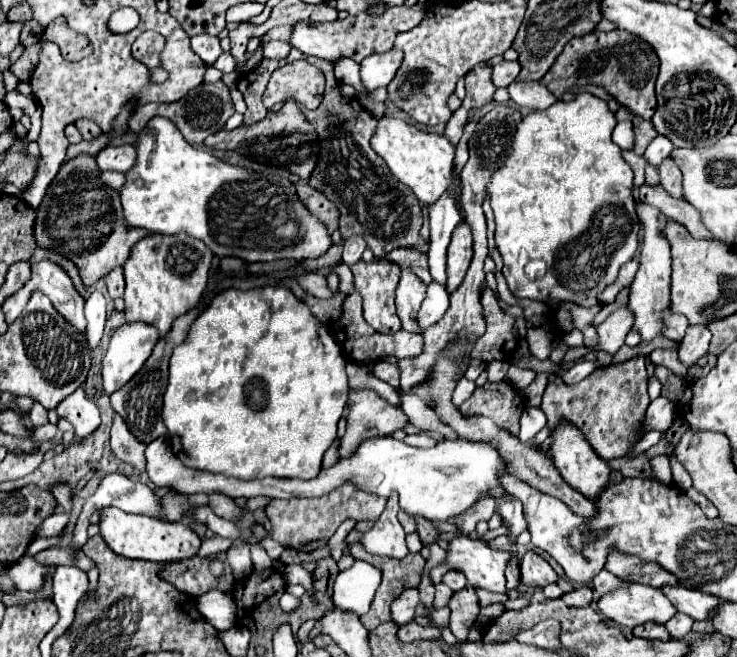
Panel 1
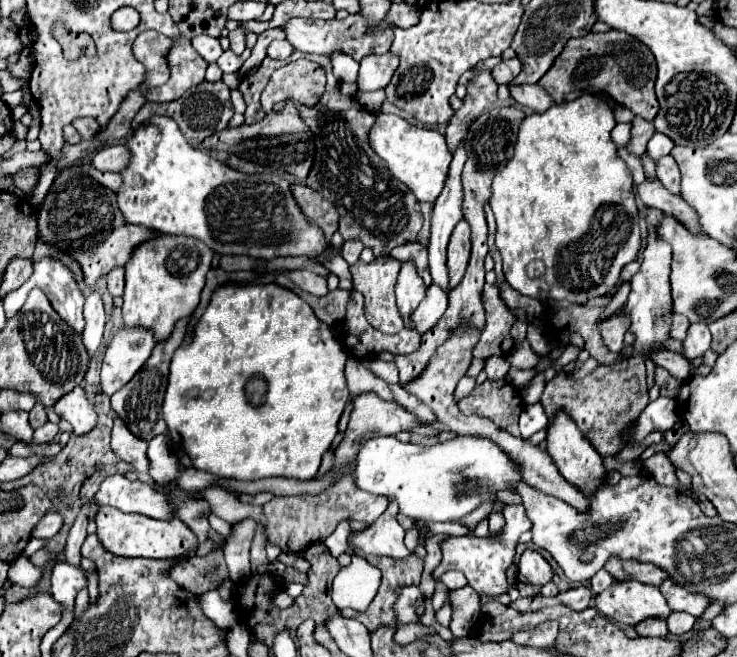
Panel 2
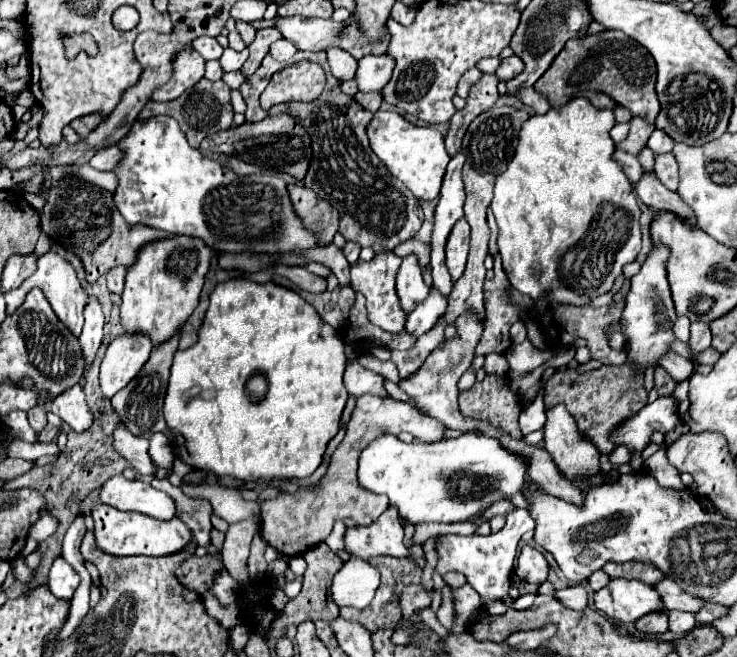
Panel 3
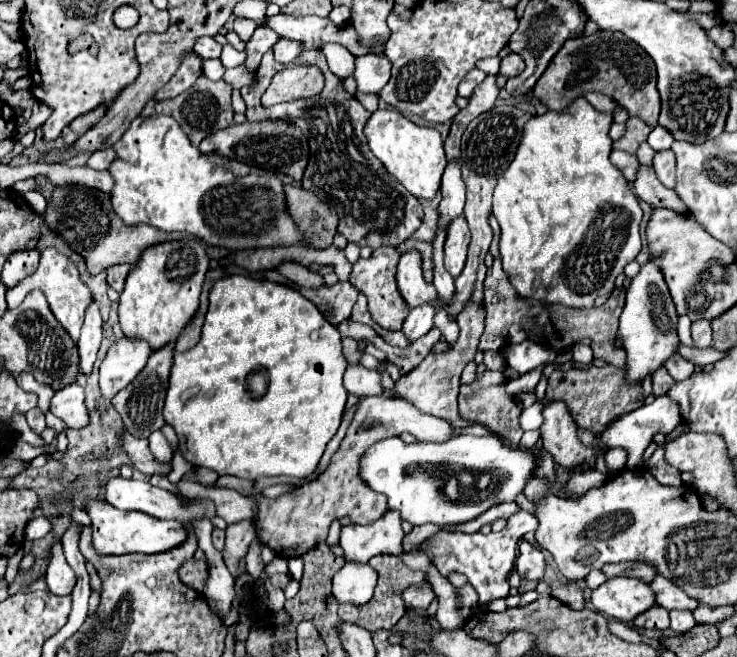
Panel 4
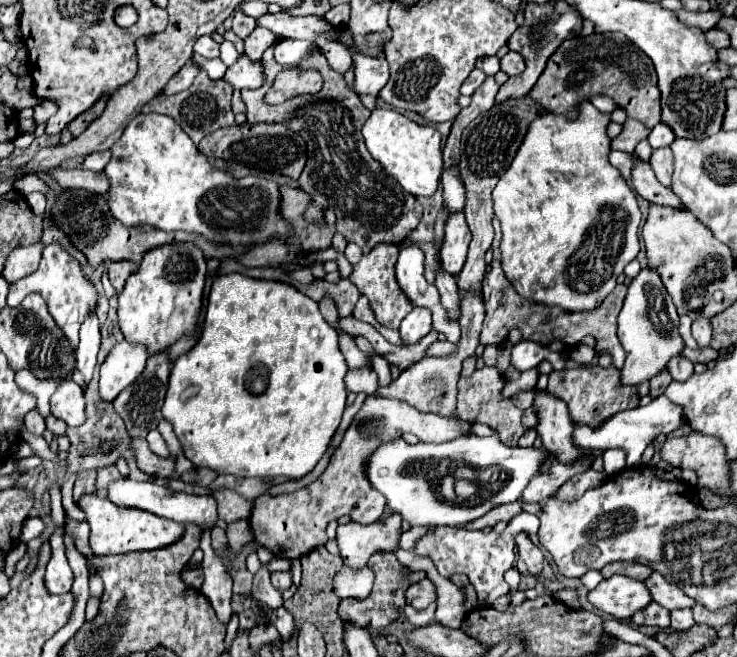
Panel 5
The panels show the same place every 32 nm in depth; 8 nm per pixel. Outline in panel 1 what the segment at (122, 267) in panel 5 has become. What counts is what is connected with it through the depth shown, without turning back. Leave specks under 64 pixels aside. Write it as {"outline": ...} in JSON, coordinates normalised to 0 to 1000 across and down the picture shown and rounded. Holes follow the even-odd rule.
{"outline":[[[155,408],[147,420],[144,420],[144,432],[147,432],[147,444],[152,454],[163,454],[168,447],[168,414],[166,408]]]}

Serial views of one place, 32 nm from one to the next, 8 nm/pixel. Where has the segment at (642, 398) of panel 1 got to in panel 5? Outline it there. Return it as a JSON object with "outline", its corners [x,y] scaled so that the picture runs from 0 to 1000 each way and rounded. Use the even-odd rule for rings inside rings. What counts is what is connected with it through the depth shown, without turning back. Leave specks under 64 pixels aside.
{"outline":[[[803,557],[798,563],[776,563],[773,560],[773,563],[749,566],[746,578],[744,578],[744,597],[752,603],[760,603],[771,615],[771,624],[773,624],[773,633],[779,642],[811,648],[830,630],[866,618],[866,600],[863,600],[866,591],[844,588],[839,578],[839,569],[841,566],[836,557],[828,557],[828,560]]]}

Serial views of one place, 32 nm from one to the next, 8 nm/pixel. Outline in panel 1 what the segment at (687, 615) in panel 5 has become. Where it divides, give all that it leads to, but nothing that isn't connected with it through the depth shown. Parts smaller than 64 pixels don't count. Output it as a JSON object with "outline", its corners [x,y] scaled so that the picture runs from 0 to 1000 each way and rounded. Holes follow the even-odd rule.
{"outline":[[[920,932],[917,938],[912,938],[912,944],[906,944],[904,956],[912,971],[928,971],[939,959],[939,950],[942,950],[942,944],[936,938],[928,938]]]}

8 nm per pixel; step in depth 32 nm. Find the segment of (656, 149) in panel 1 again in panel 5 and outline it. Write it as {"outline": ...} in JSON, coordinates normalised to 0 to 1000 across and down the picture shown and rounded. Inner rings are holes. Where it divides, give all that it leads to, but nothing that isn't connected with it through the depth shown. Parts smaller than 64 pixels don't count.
{"outline":[[[893,186],[887,195],[885,195],[885,201],[882,201],[882,207],[879,207],[879,213],[882,213],[882,222],[885,225],[898,225],[898,222],[909,222],[912,216],[915,216],[915,201],[912,201],[912,195],[906,195],[901,186]]]}

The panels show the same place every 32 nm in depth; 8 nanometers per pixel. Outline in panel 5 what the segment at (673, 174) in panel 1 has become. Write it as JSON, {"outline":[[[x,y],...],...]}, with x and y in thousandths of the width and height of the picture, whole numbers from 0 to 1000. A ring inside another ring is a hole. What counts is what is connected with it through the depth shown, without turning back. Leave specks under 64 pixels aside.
{"outline":[[[890,225],[885,228],[882,237],[882,253],[890,265],[890,271],[901,280],[909,283],[909,271],[912,271],[912,228],[909,225]]]}

